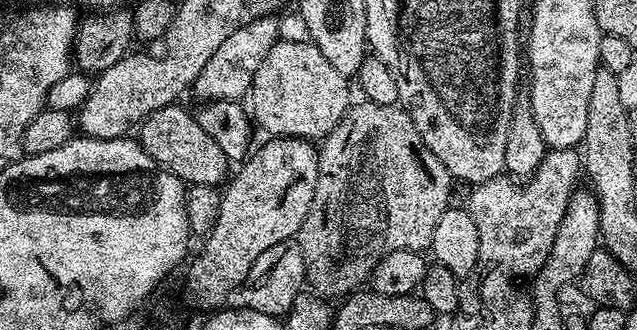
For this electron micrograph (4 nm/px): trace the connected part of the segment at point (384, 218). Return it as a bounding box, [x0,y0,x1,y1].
[297,100,451,299]

